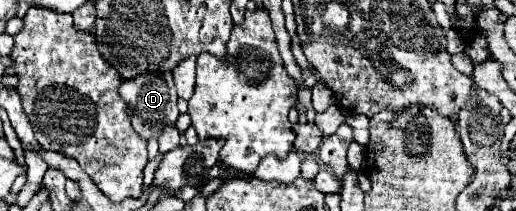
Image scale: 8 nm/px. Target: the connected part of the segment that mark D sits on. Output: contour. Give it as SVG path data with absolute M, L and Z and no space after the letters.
M150 73L150 75L134 77L130 81L122 81L122 85L120 85L120 97L128 105L128 113L130 113L134 131L140 137L144 137L144 139L160 137L160 133L166 127L174 127L176 125L176 119L180 115L180 111L176 107L178 95L176 95L172 73Z

